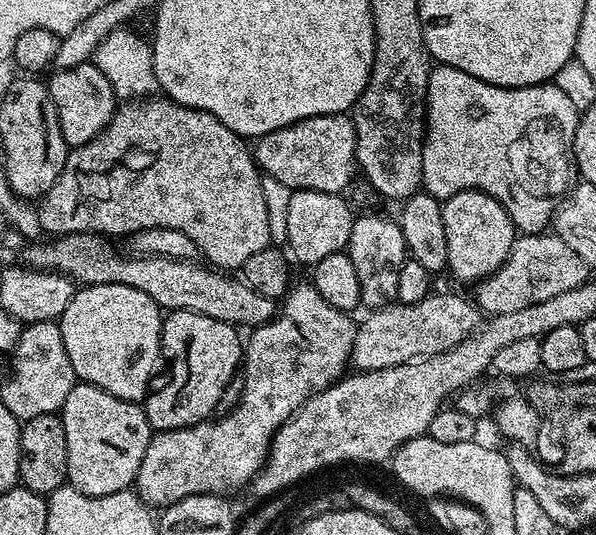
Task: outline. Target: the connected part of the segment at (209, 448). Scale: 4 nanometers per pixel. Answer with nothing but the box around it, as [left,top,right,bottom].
[136,282,358,509]

